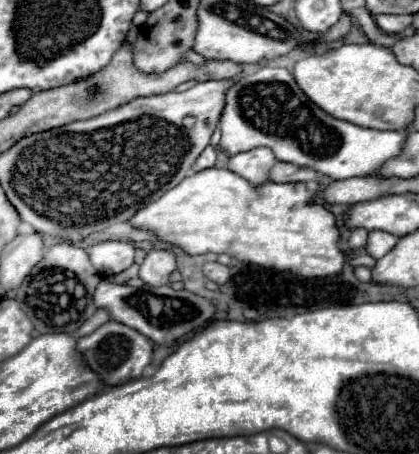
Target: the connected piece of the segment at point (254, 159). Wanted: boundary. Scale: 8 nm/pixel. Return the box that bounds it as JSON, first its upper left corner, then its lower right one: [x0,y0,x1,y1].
[227,147,277,187]

